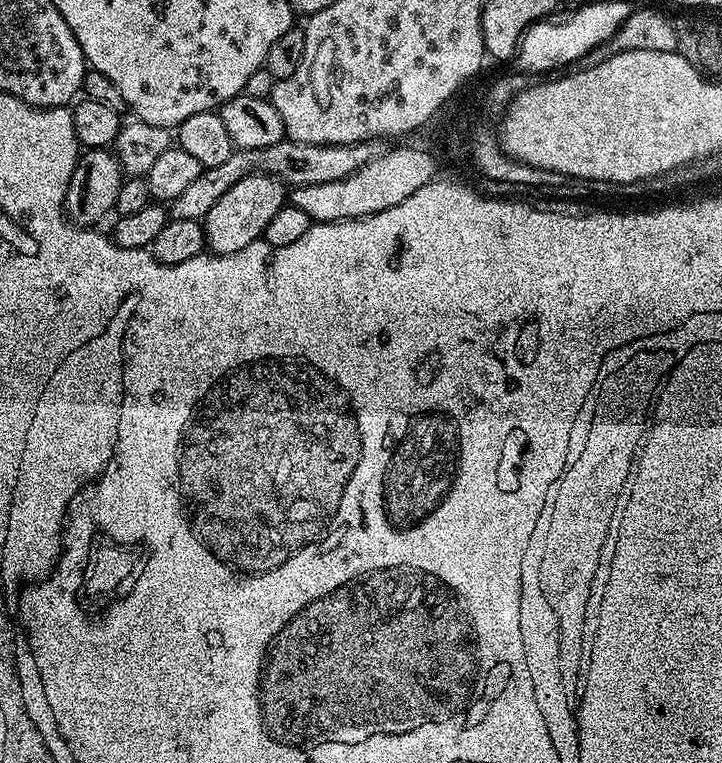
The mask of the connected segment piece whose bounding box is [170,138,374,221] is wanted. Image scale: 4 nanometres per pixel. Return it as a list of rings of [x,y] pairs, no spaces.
[[[287,138],[274,142],[274,146],[265,148],[242,148],[234,150],[226,162],[218,166],[203,169],[196,179],[178,198],[170,202],[171,219],[190,218],[203,221],[206,214],[210,214],[210,206],[234,186],[234,182],[242,182],[242,178],[251,176],[254,172],[265,172],[268,176],[275,176],[284,181],[285,185],[301,188],[314,186],[322,182],[338,182],[371,160],[374,149],[371,143],[366,144],[299,144]]]

